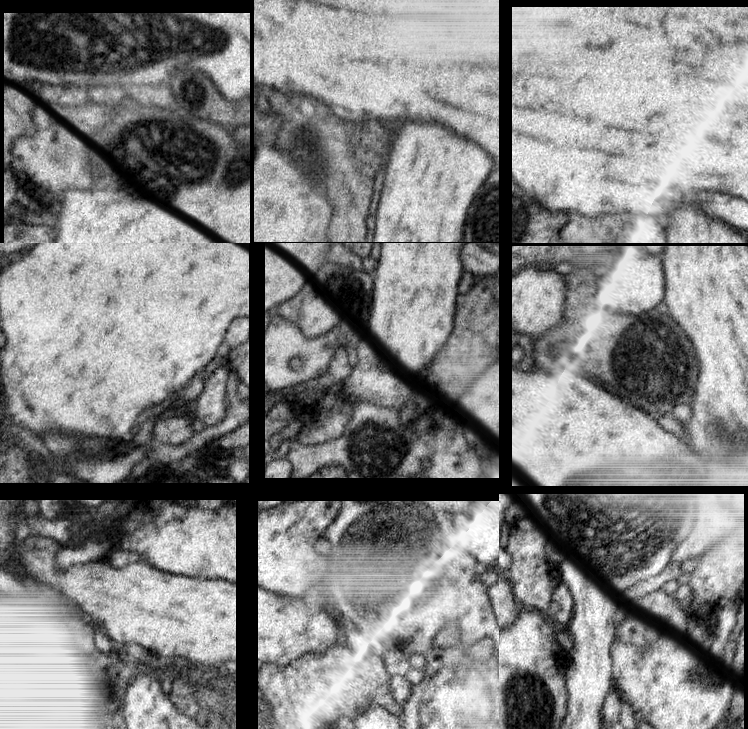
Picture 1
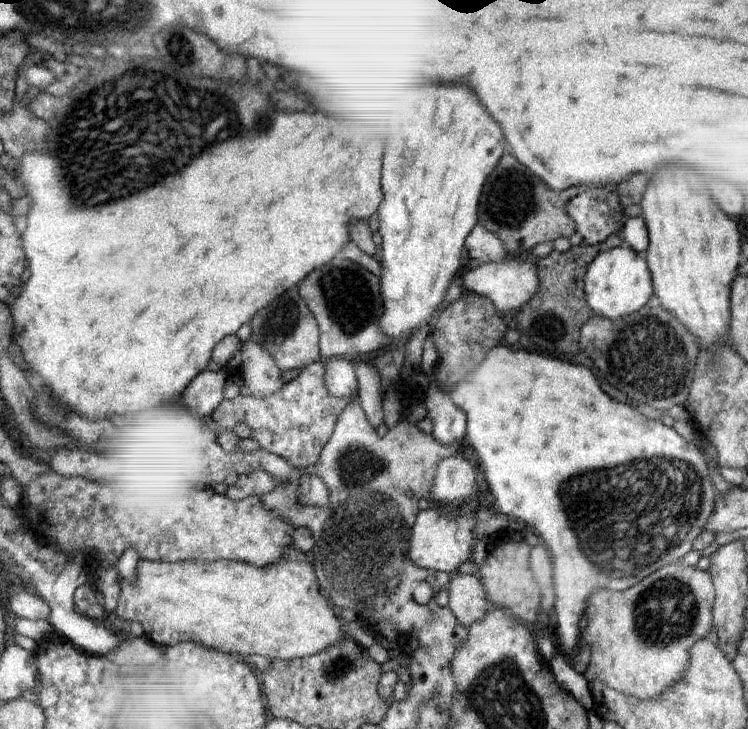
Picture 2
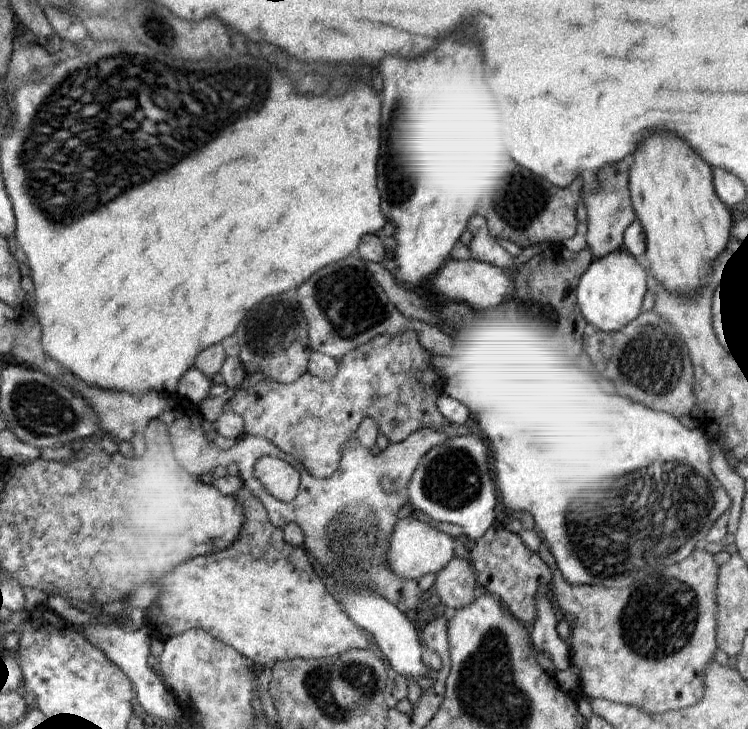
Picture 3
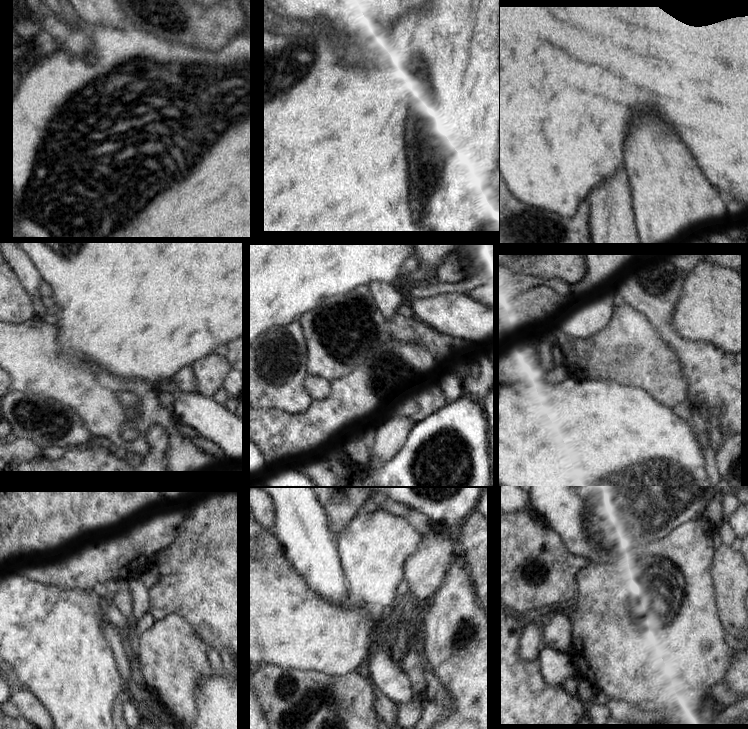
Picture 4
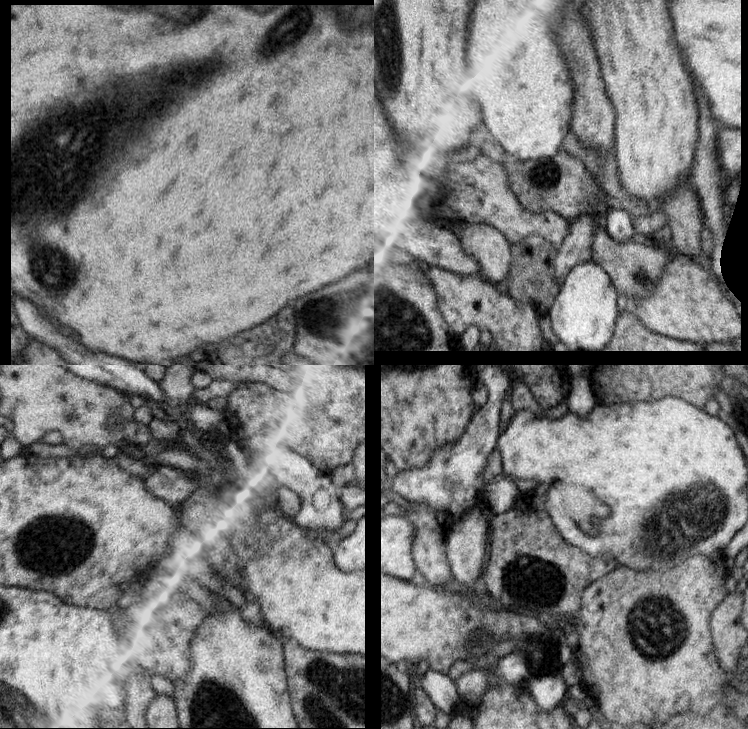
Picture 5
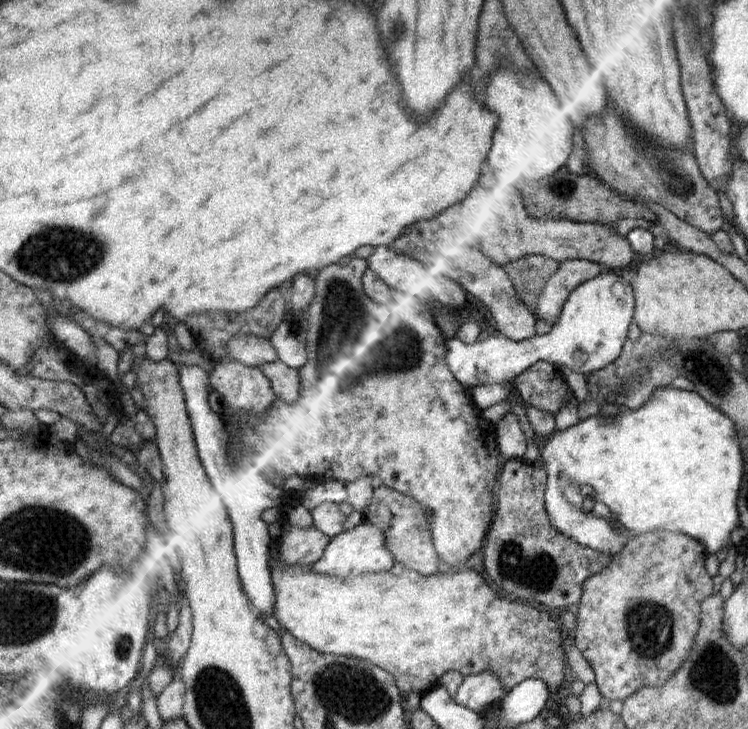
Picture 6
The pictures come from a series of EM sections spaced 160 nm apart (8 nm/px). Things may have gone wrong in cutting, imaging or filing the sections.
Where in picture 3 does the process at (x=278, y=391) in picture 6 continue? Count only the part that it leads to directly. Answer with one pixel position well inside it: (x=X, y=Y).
(x=275, y=340)

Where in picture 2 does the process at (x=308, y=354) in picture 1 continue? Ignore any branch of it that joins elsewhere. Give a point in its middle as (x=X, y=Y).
(x=253, y=369)

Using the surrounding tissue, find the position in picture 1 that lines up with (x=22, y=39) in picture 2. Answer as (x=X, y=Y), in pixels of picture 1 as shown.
(x=16, y=65)

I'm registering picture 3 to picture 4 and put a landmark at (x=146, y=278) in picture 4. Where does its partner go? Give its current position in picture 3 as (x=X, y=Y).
(x=136, y=261)

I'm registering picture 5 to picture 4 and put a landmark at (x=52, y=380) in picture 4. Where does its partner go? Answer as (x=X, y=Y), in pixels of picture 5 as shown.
(x=36, y=391)

